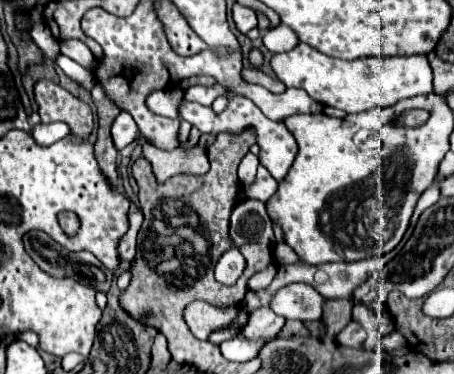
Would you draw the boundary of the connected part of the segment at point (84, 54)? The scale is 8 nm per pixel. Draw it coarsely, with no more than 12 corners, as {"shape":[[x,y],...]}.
{"shape":[[62,40],[60,52],[94,74],[96,60],[80,40]]}

